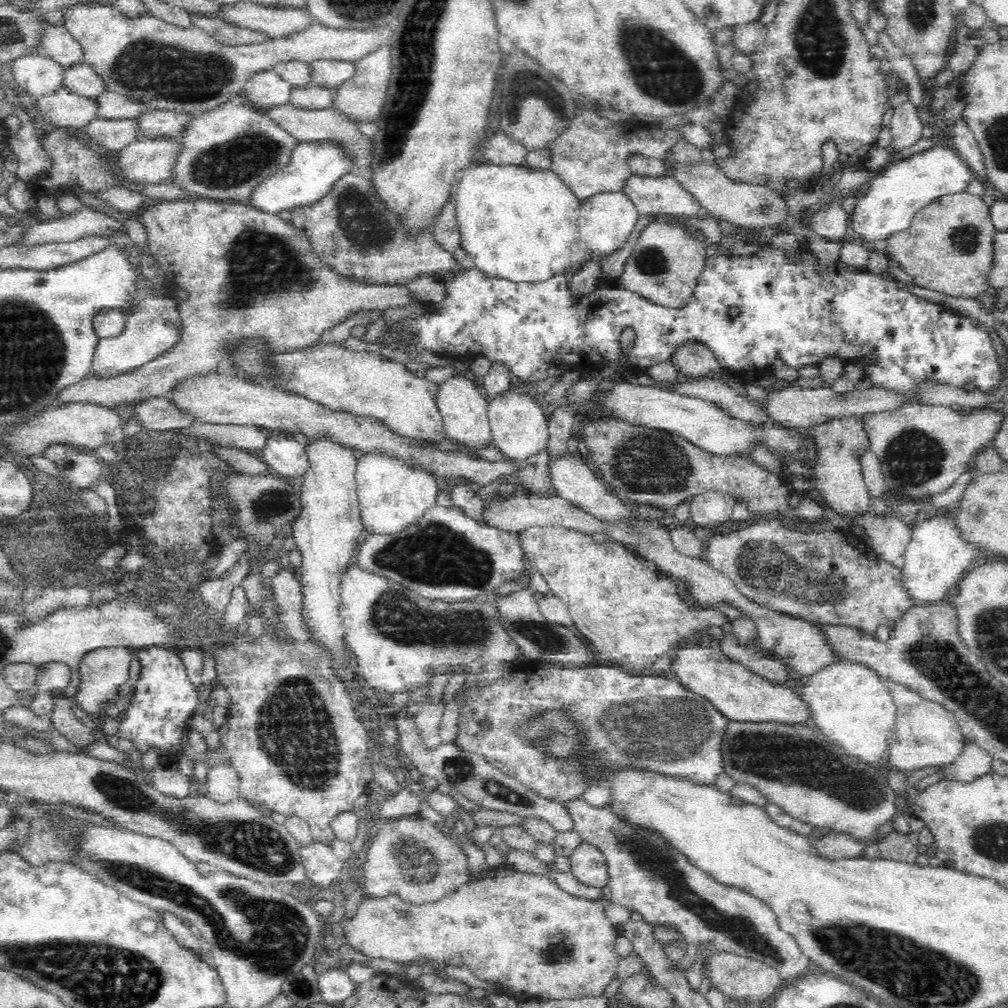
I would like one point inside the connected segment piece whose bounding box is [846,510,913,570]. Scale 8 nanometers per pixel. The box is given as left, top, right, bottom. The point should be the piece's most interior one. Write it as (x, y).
(888, 535)

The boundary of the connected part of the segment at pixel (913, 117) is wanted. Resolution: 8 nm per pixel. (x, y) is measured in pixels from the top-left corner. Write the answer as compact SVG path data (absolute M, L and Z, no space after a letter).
M910 99L908 102L902 102L900 106L895 106L889 126L893 137L892 148L898 150L898 153L918 143L922 138L924 126L920 120L918 106Z

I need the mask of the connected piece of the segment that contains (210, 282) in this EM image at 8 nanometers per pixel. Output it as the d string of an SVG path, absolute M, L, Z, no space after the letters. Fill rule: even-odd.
M201 198L157 200L148 203L135 214L135 218L146 232L146 248L164 272L166 281L175 282L189 294L188 300L178 302L177 306L183 330L169 351L159 354L140 368L109 379L94 378L89 372L84 379L57 394L55 399L60 404L92 403L114 410L123 404L132 406L154 397L166 397L169 390L183 378L216 371L218 363L229 355L227 344L230 341L242 337L264 337L274 351L296 351L316 344L326 330L344 322L352 312L402 308L415 301L408 285L376 286L343 279L318 259L308 237L289 221L276 214L247 207L244 202Z

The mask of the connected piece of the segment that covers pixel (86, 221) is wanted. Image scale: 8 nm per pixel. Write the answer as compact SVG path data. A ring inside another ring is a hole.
M84 209L74 212L72 215L64 215L61 218L52 220L46 220L46 222L37 222L36 224L28 224L26 234L24 234L24 240L18 243L24 243L24 245L42 244L45 242L62 242L62 241L73 241L84 235L96 234L102 235L106 238L112 234L112 232L123 232L127 234L124 229L124 224L120 221L97 212L95 209Z

